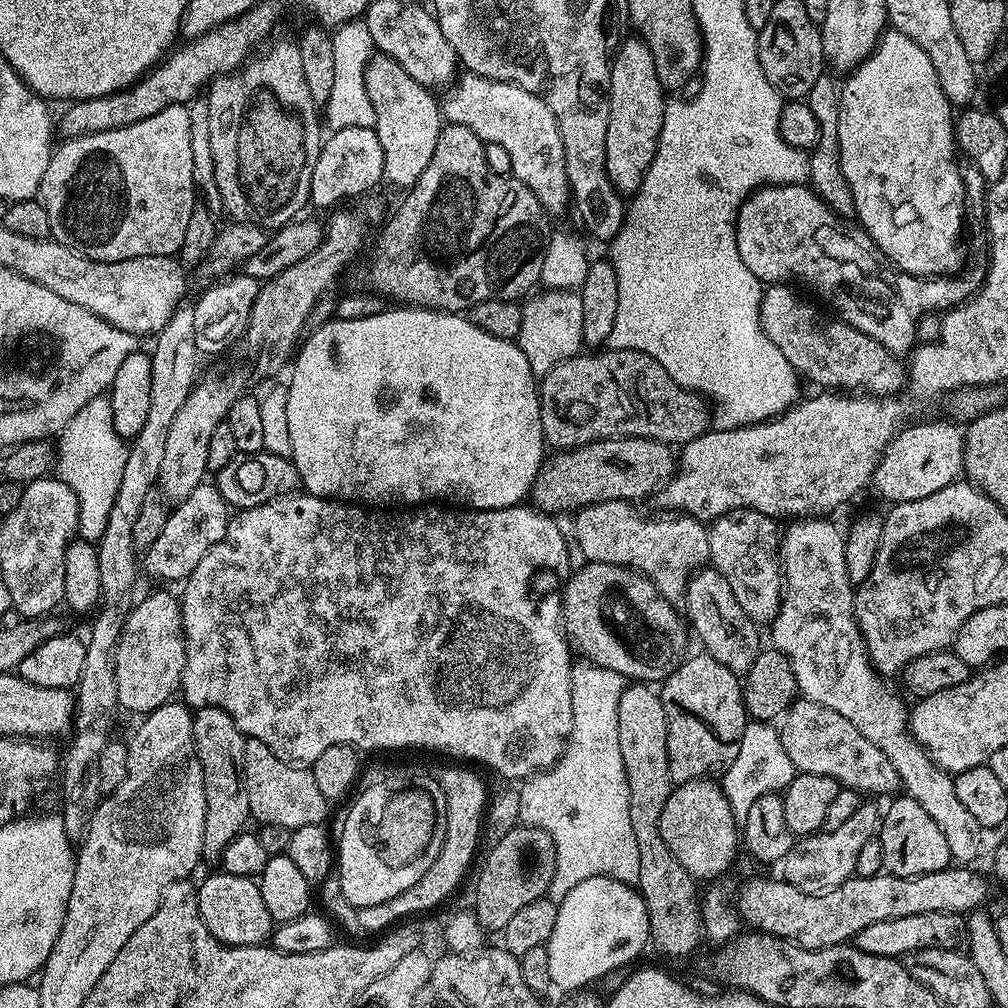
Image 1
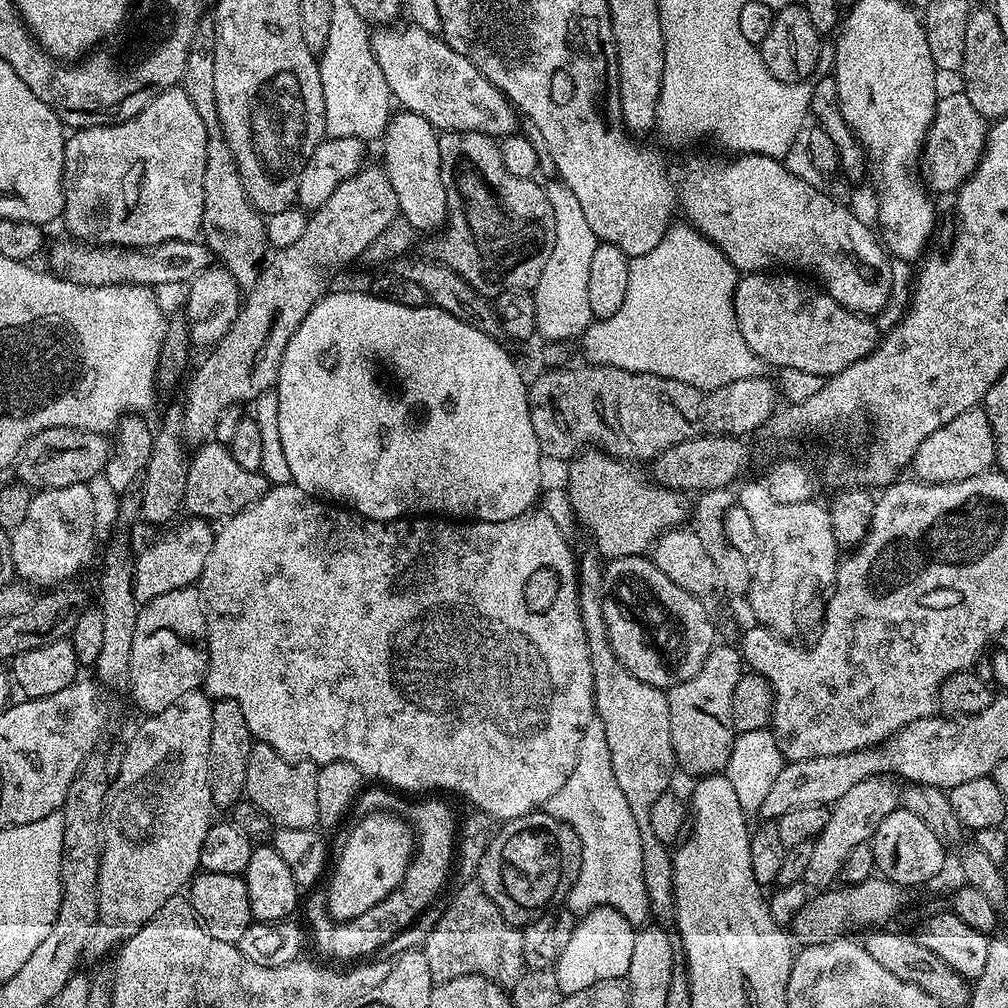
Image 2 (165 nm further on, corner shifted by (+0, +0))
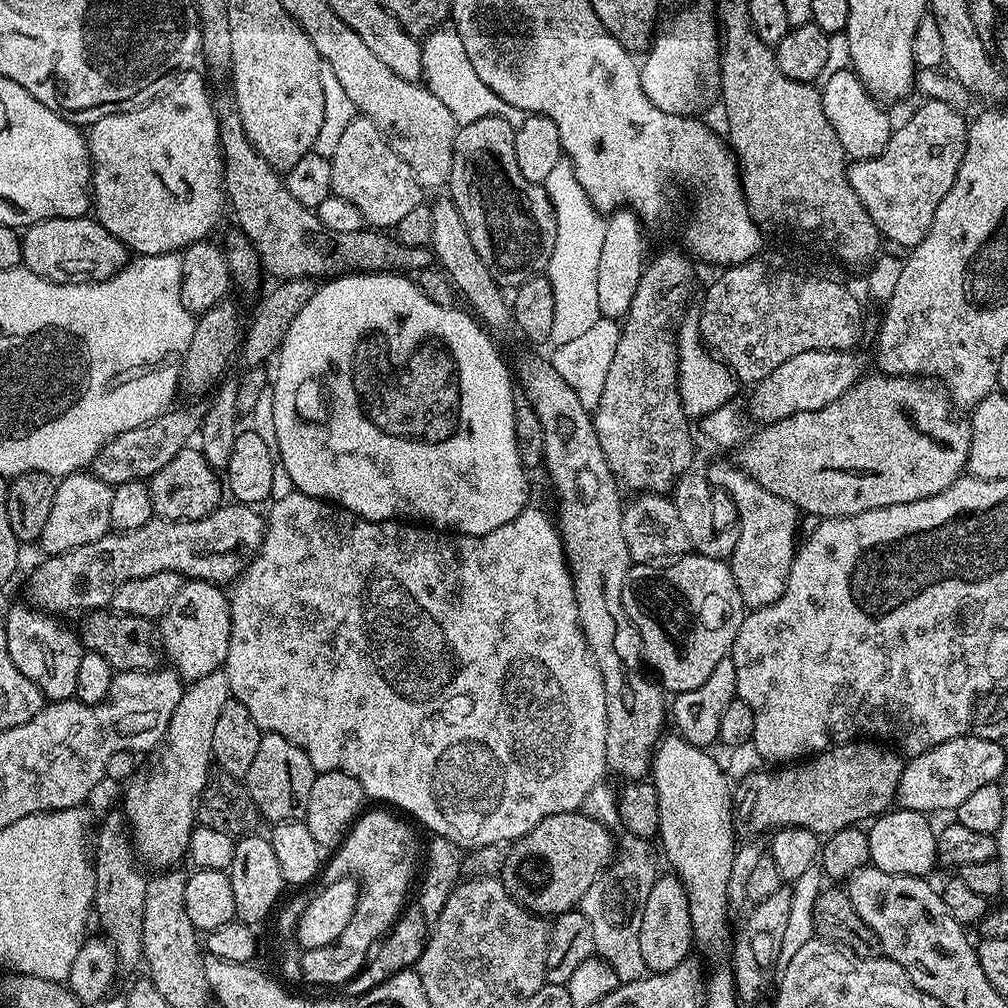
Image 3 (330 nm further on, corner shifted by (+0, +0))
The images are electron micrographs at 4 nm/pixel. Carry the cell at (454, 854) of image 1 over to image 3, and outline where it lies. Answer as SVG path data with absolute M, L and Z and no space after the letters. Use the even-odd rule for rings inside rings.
M380 806L372 807L360 813L358 819L348 829L348 835L339 848L331 853L334 867L360 872L360 876L358 875L359 883L362 885L360 901L356 904L350 922L346 922L346 930L342 930L342 934L338 934L338 938L330 942L330 946L310 948L304 952L307 957L304 969L311 977L309 985L344 986L348 980L354 978L367 963L374 945L388 935L393 924L404 912L406 908L404 899L408 896L408 887L411 886L415 876L417 879L416 855L420 852L420 856L422 852L421 846L419 848L416 845L417 829L395 811L385 810Z

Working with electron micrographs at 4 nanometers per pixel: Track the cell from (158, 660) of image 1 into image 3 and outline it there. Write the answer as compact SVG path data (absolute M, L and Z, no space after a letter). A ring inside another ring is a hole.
M188 580L181 583L180 592L158 620L158 640L163 655L177 676L185 682L206 678L206 674L223 669L230 650L230 606L223 587L209 580Z

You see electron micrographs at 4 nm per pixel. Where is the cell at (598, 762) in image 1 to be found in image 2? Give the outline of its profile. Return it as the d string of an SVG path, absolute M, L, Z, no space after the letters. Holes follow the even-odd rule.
M599 722L588 724L578 746L578 762L562 790L554 794L544 803L543 811L549 812L554 818L569 824L578 834L582 846L582 866L578 870L578 878L566 897L566 907L571 912L583 914L595 908L613 908L624 915L634 926L649 923L650 909L646 882L642 874L642 838L638 830L638 822L634 822L634 814L630 814L630 805L622 790L618 790L618 782L614 778L614 766L610 766L610 745L606 742L606 730Z

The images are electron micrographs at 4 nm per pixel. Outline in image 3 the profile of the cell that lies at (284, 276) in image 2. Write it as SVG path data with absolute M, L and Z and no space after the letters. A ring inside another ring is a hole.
M357 115L346 126L332 161L332 190L360 208L376 230L392 230L407 213L422 203L422 189L414 170L393 150L384 131L368 116Z

